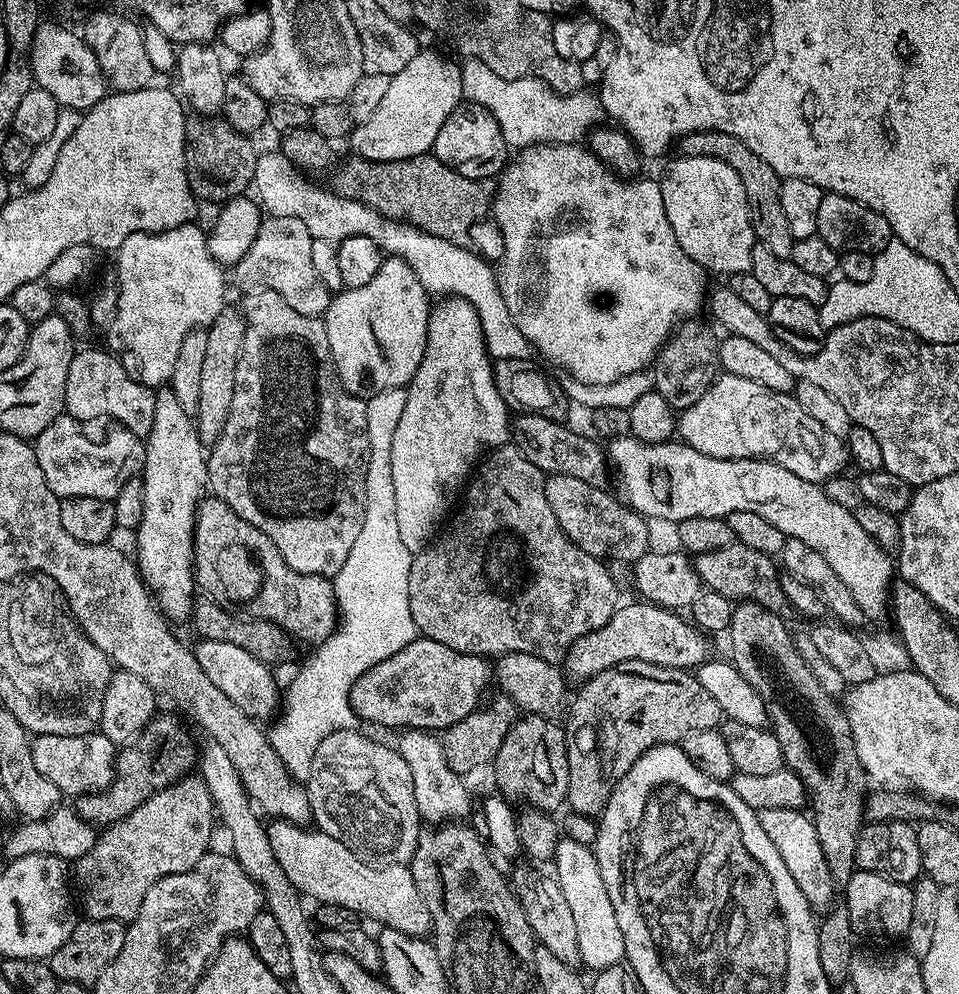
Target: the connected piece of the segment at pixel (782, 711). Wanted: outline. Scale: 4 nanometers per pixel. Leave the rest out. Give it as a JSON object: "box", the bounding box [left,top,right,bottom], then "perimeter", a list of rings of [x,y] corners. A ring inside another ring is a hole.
{"box":[726,600,870,886],"perimeter":[[[753,600],[737,603],[732,609],[726,633],[728,648],[732,651],[730,663],[738,670],[738,674],[742,674],[742,678],[746,678],[746,682],[750,682],[750,686],[754,686],[754,690],[758,690],[768,711],[770,730],[778,738],[778,746],[782,746],[785,765],[791,772],[798,774],[804,784],[810,801],[810,815],[818,830],[818,842],[822,842],[822,854],[826,854],[830,874],[836,879],[837,885],[844,886],[852,873],[857,871],[856,851],[860,830],[866,823],[870,781],[856,753],[847,711],[838,703],[837,697],[822,690],[822,682],[814,678],[814,670],[810,670],[802,654],[798,654],[793,633],[788,633],[784,619],[783,615],[766,610]]]}

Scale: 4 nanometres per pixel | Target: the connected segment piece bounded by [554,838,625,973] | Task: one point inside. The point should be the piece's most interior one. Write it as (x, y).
(600, 944)

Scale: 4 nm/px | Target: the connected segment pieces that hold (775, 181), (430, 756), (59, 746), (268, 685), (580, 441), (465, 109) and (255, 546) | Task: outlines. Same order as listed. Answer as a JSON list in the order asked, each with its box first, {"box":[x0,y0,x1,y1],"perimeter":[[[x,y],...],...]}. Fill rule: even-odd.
[{"box":[678,132,794,258],"perimeter":[[[687,132],[679,137],[678,152],[681,156],[709,156],[726,162],[742,178],[742,186],[746,186],[746,202],[752,211],[752,228],[756,231],[756,239],[770,254],[778,258],[789,258],[794,243],[790,234],[790,226],[786,222],[786,214],[782,214],[782,198],[780,197],[781,177],[754,150],[750,150],[738,138],[725,132]],[[680,148],[680,149],[679,149]]]},{"box":[394,728,474,822],"perimeter":[[[410,728],[399,733],[394,740],[396,753],[406,762],[414,786],[414,798],[420,806],[421,817],[432,822],[460,822],[473,811],[474,805],[468,797],[468,788],[464,785],[465,777],[456,772],[446,762],[443,743],[436,740],[431,731]]]},{"box":[32,730,117,798],"perimeter":[[[99,730],[81,736],[37,736],[32,740],[32,753],[38,774],[50,778],[50,782],[54,782],[54,786],[58,786],[65,797],[75,798],[103,792],[112,786],[116,774],[117,745],[112,744],[110,738],[106,738]]]},{"box":[194,639,282,718],"perimeter":[[[201,639],[199,643],[200,645],[195,645],[194,651],[198,666],[202,666],[202,674],[206,674],[206,678],[210,678],[210,682],[214,682],[214,686],[218,686],[218,690],[222,690],[222,694],[226,694],[226,698],[234,702],[234,706],[253,718],[268,715],[271,717],[277,711],[282,692],[279,687],[276,689],[276,680],[272,677],[273,669],[269,665],[261,662],[254,654],[242,650],[242,646],[234,646],[234,642],[229,640],[214,642]]]},{"box":[510,412,606,484],"perimeter":[[[526,412],[517,415],[511,421],[510,440],[522,455],[530,458],[534,466],[538,466],[538,470],[542,473],[554,476],[566,474],[574,478],[582,478],[591,484],[603,481],[606,456],[602,448],[595,444],[597,441],[587,440],[586,437],[579,436],[578,433],[571,432],[570,429],[564,427],[568,426],[561,421]]]},{"box":[431,102,506,180],"perimeter":[[[464,102],[453,110],[446,122],[442,122],[442,130],[438,130],[438,138],[434,138],[431,155],[450,166],[450,170],[466,174],[466,178],[490,180],[499,177],[506,167],[504,151],[506,145],[502,130],[498,130],[498,122],[494,122],[494,118],[482,106]]]},{"box":[192,495,338,642],"perimeter":[[[213,495],[201,500],[199,506],[196,507],[196,525],[192,539],[192,567],[196,573],[197,589],[207,599],[213,600],[216,604],[227,608],[229,612],[239,614],[241,617],[277,624],[293,641],[319,642],[335,631],[338,623],[338,609],[336,596],[332,593],[332,580],[323,576],[302,574],[286,566],[274,542],[270,542],[270,538],[266,538],[262,530],[238,518],[238,514],[234,514],[234,510],[226,506],[226,502],[222,502]]]}]

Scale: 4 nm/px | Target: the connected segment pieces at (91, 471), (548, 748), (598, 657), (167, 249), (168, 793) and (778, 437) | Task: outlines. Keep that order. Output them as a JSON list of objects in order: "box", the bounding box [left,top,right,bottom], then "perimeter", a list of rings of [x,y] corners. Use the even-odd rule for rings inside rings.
[{"box":[34,414,144,500],"perimeter":[[[62,414],[34,441],[38,466],[42,466],[42,478],[55,496],[77,496],[78,498],[102,498],[112,500],[126,486],[126,482],[137,479],[144,471],[144,440],[123,428],[115,420],[76,420]]]},{"box":[494,714,568,814],"perimeter":[[[531,714],[517,719],[494,761],[499,795],[512,802],[521,800],[521,805],[541,808],[549,814],[567,801],[568,741],[565,729],[556,724],[559,723],[555,719]]]},{"box":[566,602,710,682],"perimeter":[[[647,602],[635,603],[625,603],[617,607],[606,626],[574,642],[566,657],[566,672],[569,677],[577,676],[577,681],[583,682],[598,675],[602,670],[610,670],[610,666],[618,666],[631,660],[650,662],[654,666],[695,670],[698,665],[710,659],[709,637],[685,619],[679,611],[659,608],[656,604]]]},{"box":[110,222,226,390],"perimeter":[[[193,222],[165,232],[132,232],[130,238],[126,238],[126,242],[122,242],[114,252],[118,306],[110,325],[113,344],[111,347],[121,348],[116,350],[123,353],[129,361],[132,359],[136,363],[136,379],[153,390],[159,390],[171,381],[174,362],[178,359],[178,350],[181,349],[182,342],[186,342],[186,334],[207,329],[226,306],[225,269],[210,254],[205,229],[200,229],[198,225],[199,223]]]},{"box":[74,774,214,922],"perimeter":[[[189,774],[146,798],[126,818],[105,827],[93,848],[74,864],[83,915],[89,920],[130,922],[154,882],[190,870],[210,851],[212,820],[214,805],[206,782],[199,774]]]},{"box":[678,374,850,485],"perimeter":[[[727,374],[717,375],[711,386],[690,407],[679,413],[678,436],[683,443],[689,444],[694,450],[698,450],[698,454],[706,454],[710,458],[722,458],[723,460],[769,460],[778,466],[782,466],[782,470],[790,470],[790,474],[798,474],[798,478],[806,478],[806,482],[811,484],[823,485],[825,482],[839,477],[843,473],[840,471],[846,466],[849,467],[850,464],[845,437],[830,434],[830,430],[825,430],[820,423],[814,422],[814,418],[810,418],[810,414],[806,414],[806,410],[802,410],[802,406],[798,406],[792,392],[775,392],[766,386],[761,386],[758,382],[750,382],[750,378],[738,378]]]}]

